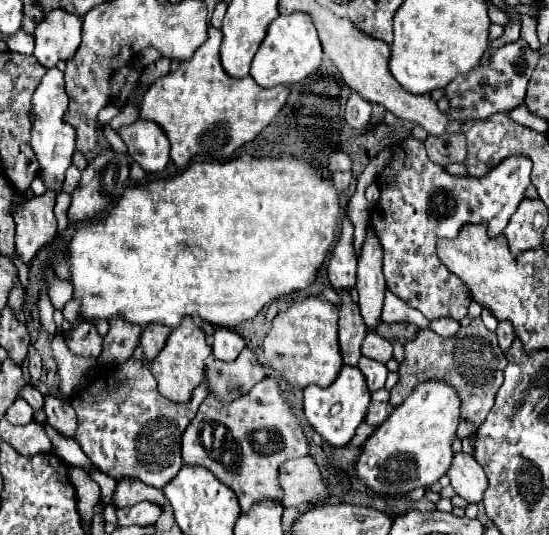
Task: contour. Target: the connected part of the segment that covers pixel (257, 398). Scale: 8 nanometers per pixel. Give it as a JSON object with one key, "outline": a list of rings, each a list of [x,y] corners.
{"outline":[[[273,378],[261,380],[249,394],[231,404],[221,404],[213,396],[207,396],[183,434],[181,450],[187,466],[203,466],[227,484],[237,494],[243,512],[259,500],[279,500],[279,466],[289,458],[309,454],[305,434]]]}

